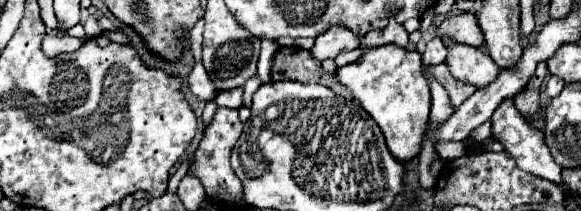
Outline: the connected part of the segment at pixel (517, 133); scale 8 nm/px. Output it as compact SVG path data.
M507 99L505 103L501 103L501 105L497 107L497 111L493 113L491 119L493 119L493 137L503 143L505 151L513 155L513 159L517 161L517 165L519 165L521 169L525 169L525 171L529 171L529 173L533 173L533 175L539 175L539 177L545 177L545 179L549 179L549 181L555 181L555 183L561 183L561 185L563 185L563 179L561 179L561 171L563 171L563 169L553 163L553 157L551 157L551 153L549 153L549 147L545 145L545 135L543 135L541 131L533 129L533 127L519 115L519 111L515 109L515 105L513 105L511 99Z

